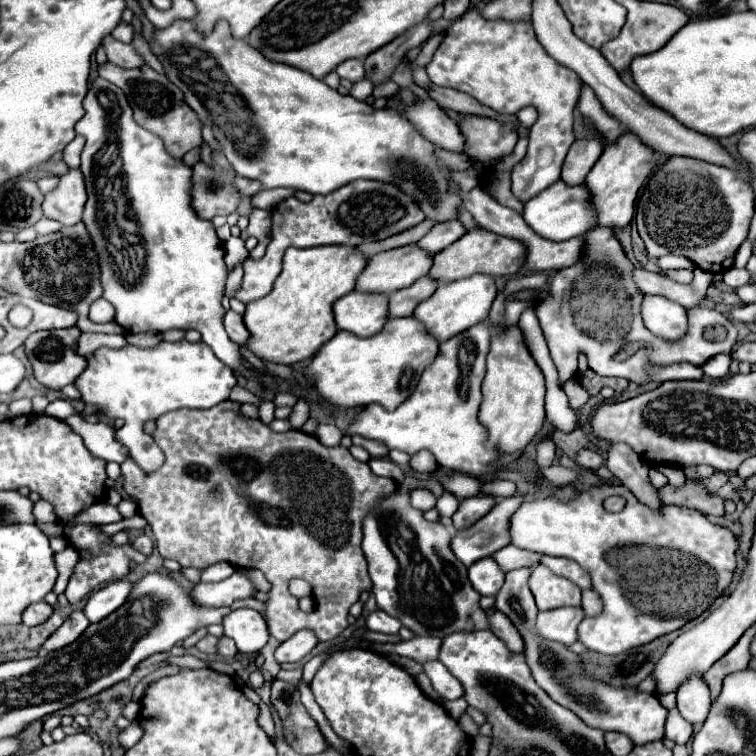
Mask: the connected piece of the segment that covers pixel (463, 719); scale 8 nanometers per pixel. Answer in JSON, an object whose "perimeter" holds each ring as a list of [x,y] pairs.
{"perimeter":[[[464,713],[458,720],[459,724],[461,724],[461,728],[471,736],[471,738],[475,738],[477,734],[479,734],[479,724],[475,724],[473,722],[473,718],[469,716],[469,714]]]}

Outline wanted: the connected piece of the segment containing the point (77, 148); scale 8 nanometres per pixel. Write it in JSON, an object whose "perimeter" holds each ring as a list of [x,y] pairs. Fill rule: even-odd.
{"perimeter":[[[75,136],[63,150],[63,162],[67,162],[69,168],[79,168],[79,156],[81,156],[83,144],[85,144],[83,136]]]}

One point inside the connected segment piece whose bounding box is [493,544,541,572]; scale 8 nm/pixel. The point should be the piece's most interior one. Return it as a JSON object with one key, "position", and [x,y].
{"position":[509,558]}

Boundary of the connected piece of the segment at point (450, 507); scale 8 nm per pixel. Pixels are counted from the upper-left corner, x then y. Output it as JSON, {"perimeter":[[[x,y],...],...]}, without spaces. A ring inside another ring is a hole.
{"perimeter":[[[445,490],[445,494],[437,500],[437,510],[439,510],[439,514],[441,514],[442,517],[452,517],[453,512],[457,510],[457,506],[459,506],[457,498],[455,498],[451,492],[447,492],[447,490]]]}

